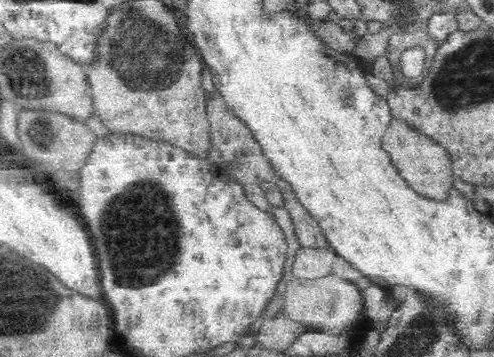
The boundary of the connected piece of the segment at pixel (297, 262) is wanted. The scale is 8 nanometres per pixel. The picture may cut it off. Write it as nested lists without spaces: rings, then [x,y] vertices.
[[[333,246],[303,247],[295,254],[291,273],[293,276],[319,279],[331,274],[331,265],[337,262],[338,253]]]

